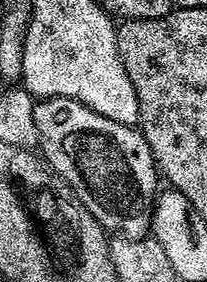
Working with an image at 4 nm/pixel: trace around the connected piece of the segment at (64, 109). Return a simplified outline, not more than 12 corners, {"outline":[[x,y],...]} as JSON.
{"outline":[[36,101],[46,165],[104,231],[148,237],[157,167],[135,126]]}

